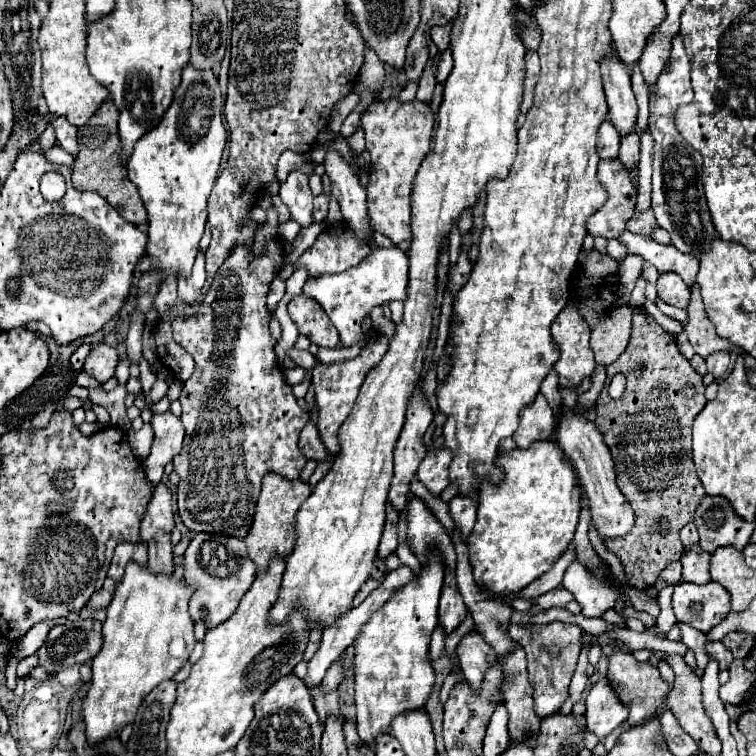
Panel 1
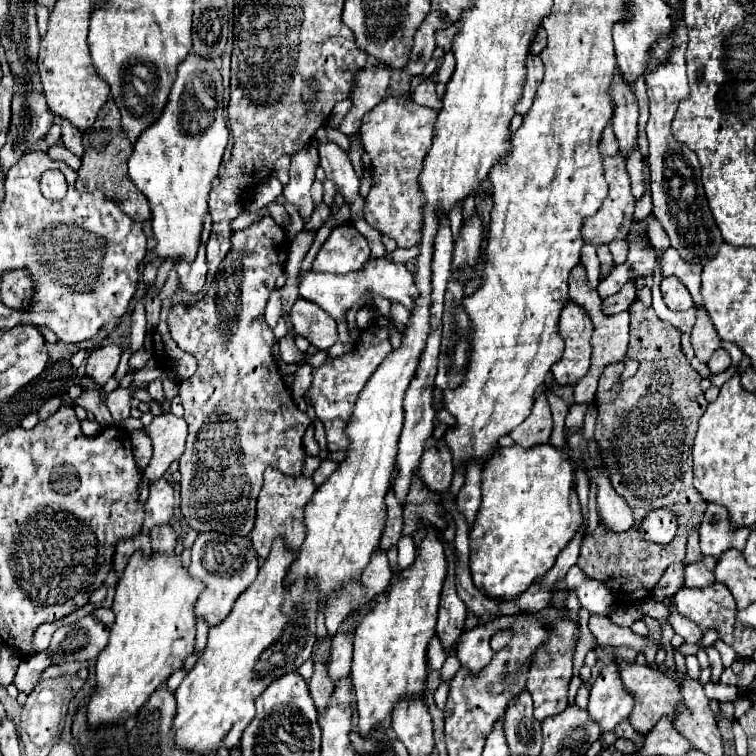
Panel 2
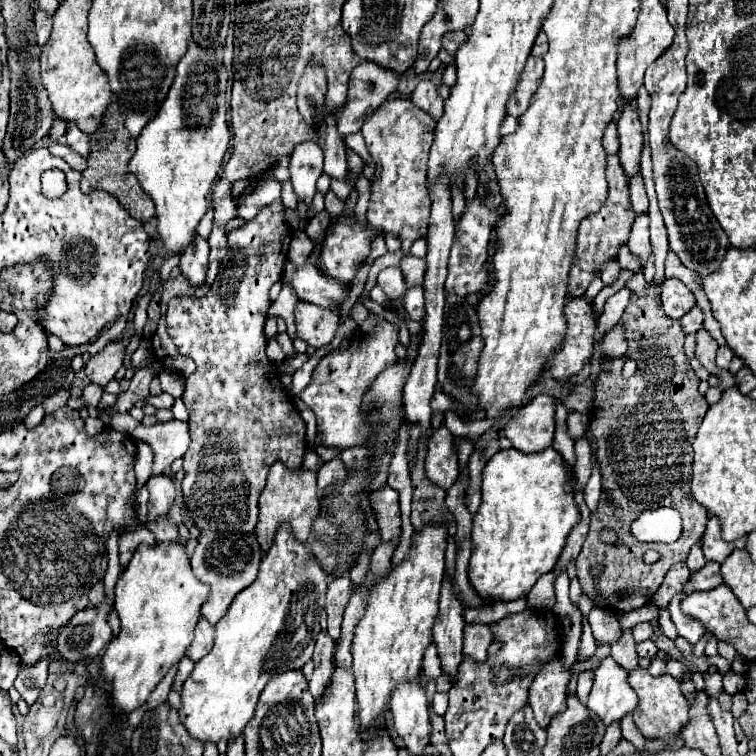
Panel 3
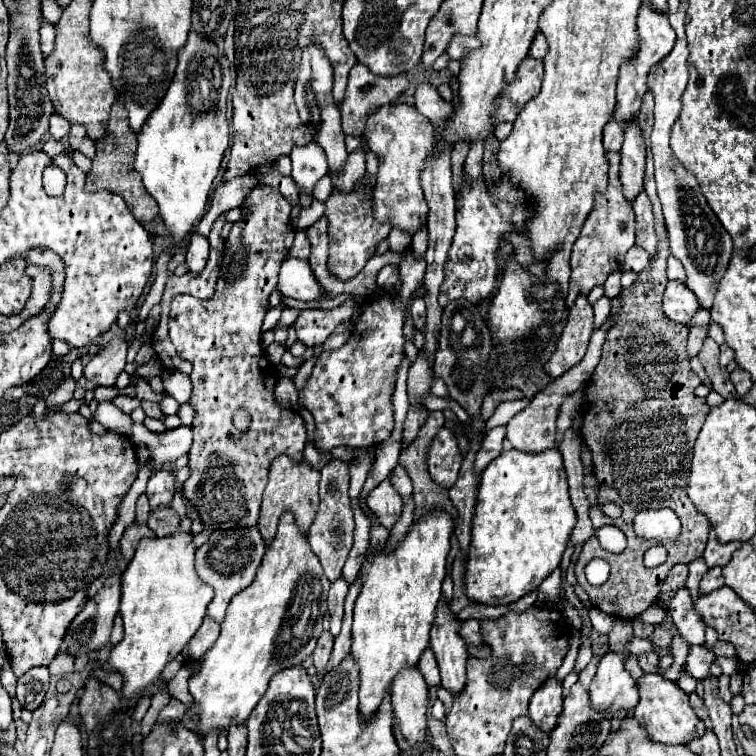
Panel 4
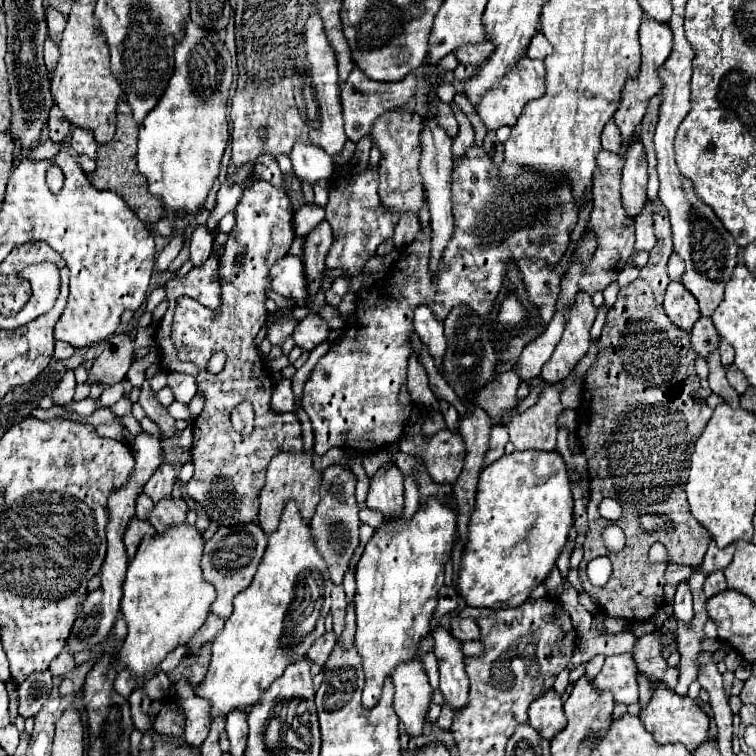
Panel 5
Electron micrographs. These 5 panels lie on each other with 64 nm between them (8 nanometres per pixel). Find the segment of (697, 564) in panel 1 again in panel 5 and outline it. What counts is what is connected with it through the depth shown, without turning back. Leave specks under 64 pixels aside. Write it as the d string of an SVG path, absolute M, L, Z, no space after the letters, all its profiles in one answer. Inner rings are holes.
M716 570L712 574L706 576L706 582L704 582L704 594L710 598L718 592L726 590L726 578L724 578L724 572L722 570Z

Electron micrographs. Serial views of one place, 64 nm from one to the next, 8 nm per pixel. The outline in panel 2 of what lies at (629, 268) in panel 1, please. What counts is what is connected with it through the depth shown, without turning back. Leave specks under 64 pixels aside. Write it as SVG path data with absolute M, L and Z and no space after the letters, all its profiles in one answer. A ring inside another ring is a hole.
M628 280L620 292L616 292L614 296L604 300L604 314L616 314L620 310L626 310L636 298L636 288L634 288L634 280Z

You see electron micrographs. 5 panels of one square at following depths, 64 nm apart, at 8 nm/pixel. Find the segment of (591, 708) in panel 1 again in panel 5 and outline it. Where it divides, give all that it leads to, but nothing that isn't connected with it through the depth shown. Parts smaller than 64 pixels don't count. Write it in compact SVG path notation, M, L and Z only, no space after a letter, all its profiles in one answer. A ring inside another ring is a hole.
M632 654L608 656L602 670L594 678L598 694L610 692L616 704L638 704L638 684L636 684L636 664Z

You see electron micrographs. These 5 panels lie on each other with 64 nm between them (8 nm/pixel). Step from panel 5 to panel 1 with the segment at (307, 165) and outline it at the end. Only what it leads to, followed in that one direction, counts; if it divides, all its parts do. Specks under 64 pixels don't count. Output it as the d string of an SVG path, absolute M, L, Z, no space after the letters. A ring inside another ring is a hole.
M292 172L286 182L280 184L278 196L288 206L292 220L296 220L302 228L312 224L312 192L308 186L308 174Z

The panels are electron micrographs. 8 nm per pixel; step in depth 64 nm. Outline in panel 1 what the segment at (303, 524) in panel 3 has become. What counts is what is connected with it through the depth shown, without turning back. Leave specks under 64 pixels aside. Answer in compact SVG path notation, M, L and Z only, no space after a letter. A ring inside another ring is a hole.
M268 474L262 480L262 492L256 504L256 514L254 514L254 522L252 528L246 536L246 548L248 548L248 556L252 558L254 566L258 570L266 570L272 558L286 558L292 552L294 540L294 516L300 510L302 502L310 496L310 486L302 480L286 480L282 476L276 474Z

